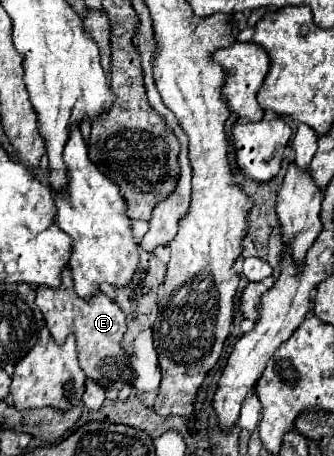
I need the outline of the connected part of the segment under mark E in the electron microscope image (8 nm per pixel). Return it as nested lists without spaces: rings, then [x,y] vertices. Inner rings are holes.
[[[69,269],[63,271],[61,279],[63,279],[63,283],[57,289],[37,287],[37,299],[35,299],[39,309],[43,311],[43,317],[47,321],[53,341],[63,345],[65,337],[69,333],[75,333],[77,351],[79,351],[79,367],[85,371],[85,375],[89,379],[103,383],[103,387],[111,387],[117,381],[129,383],[131,367],[125,357],[125,349],[121,347],[121,339],[127,331],[125,313],[121,311],[121,307],[117,307],[117,303],[113,303],[103,293],[95,295],[95,299],[91,299],[91,303],[83,303],[83,299],[79,299],[79,295],[75,295],[73,277],[71,277]],[[123,361],[127,361],[127,363],[123,363]]]

